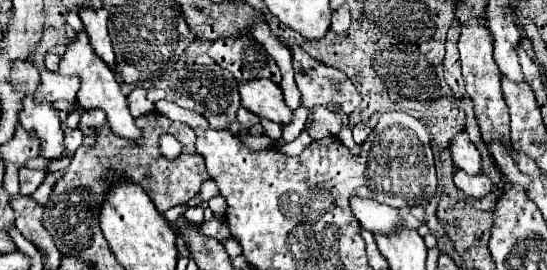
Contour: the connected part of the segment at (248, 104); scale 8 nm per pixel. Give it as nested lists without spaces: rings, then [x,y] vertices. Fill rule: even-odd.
[[[269,78],[239,82],[239,94],[241,106],[247,108],[249,112],[269,118],[277,124],[287,124],[291,120],[293,110],[285,106],[281,88]]]

